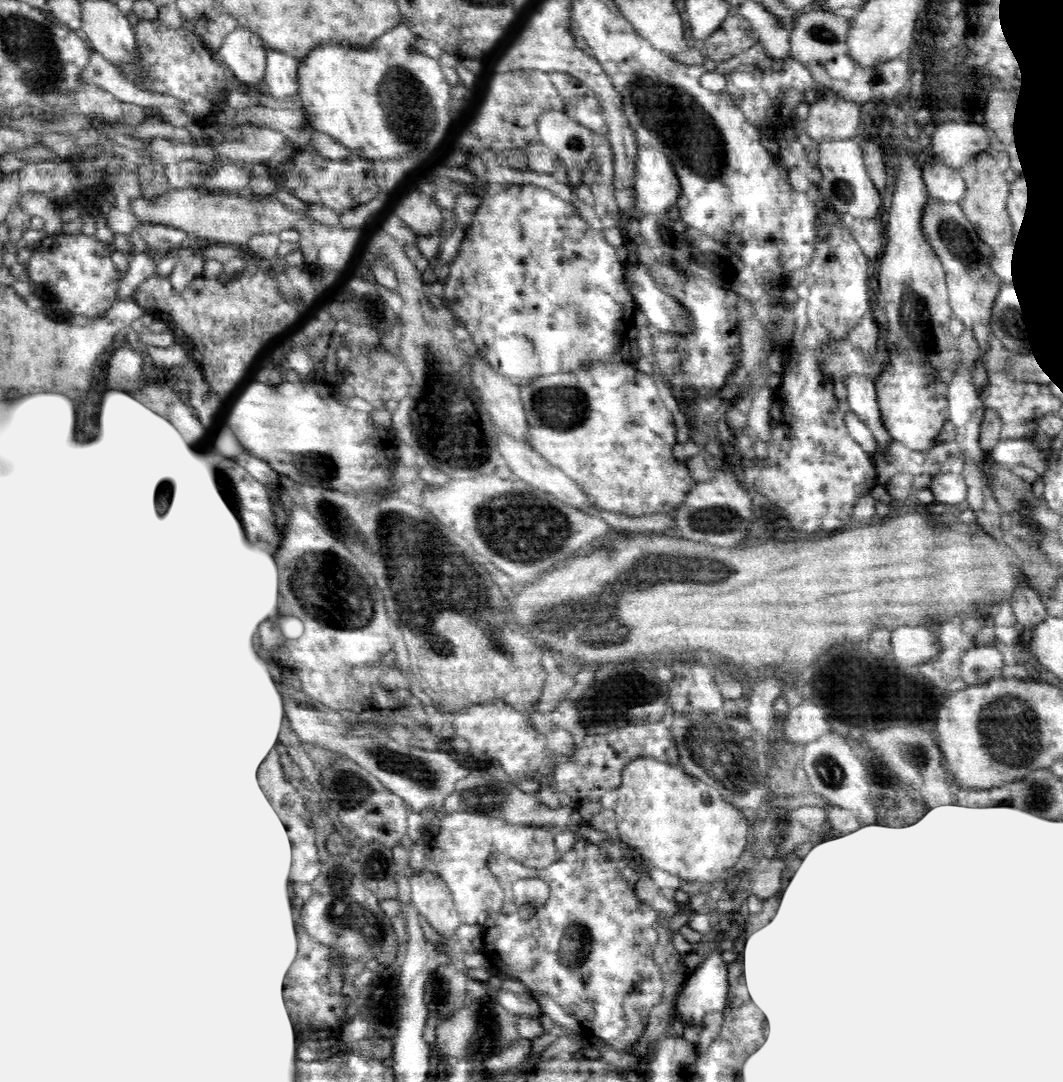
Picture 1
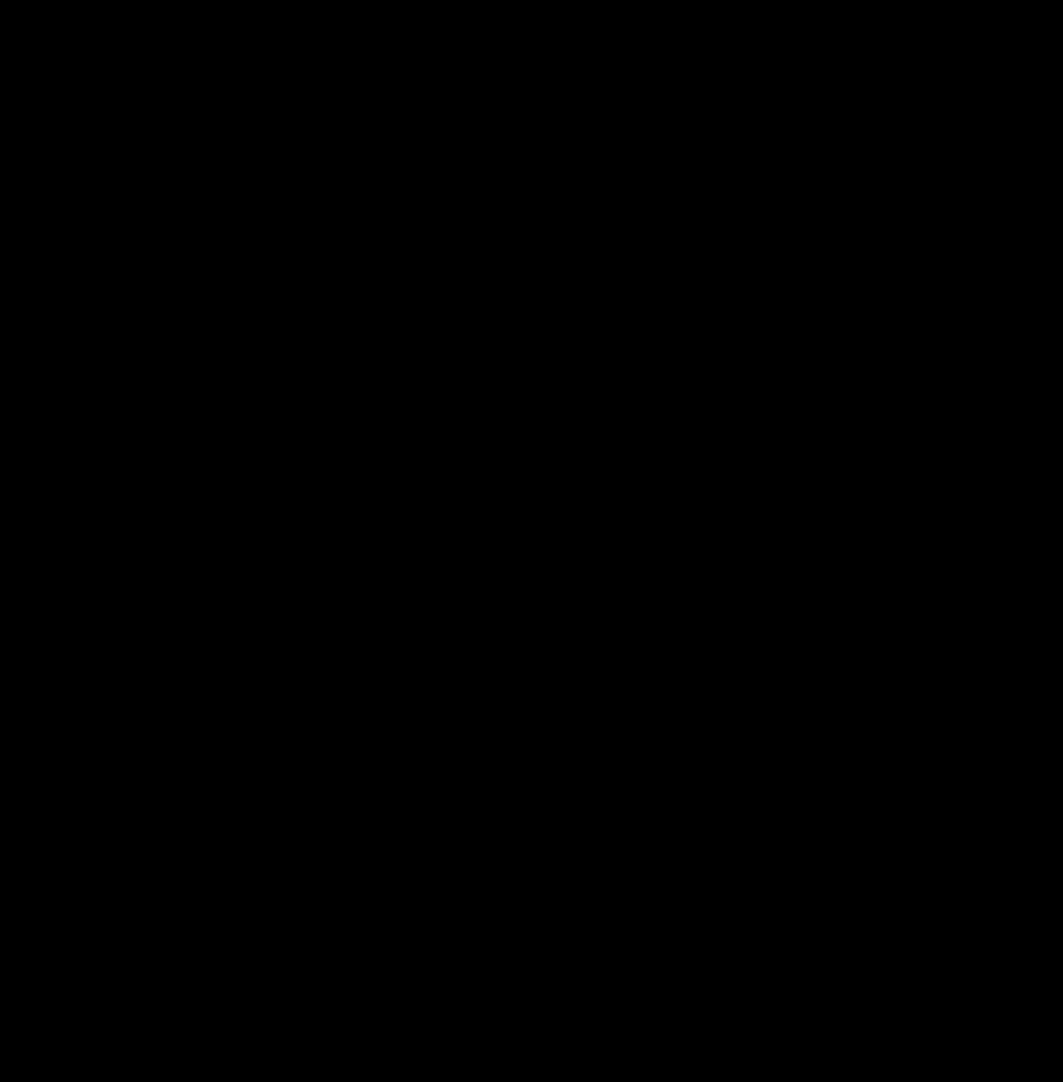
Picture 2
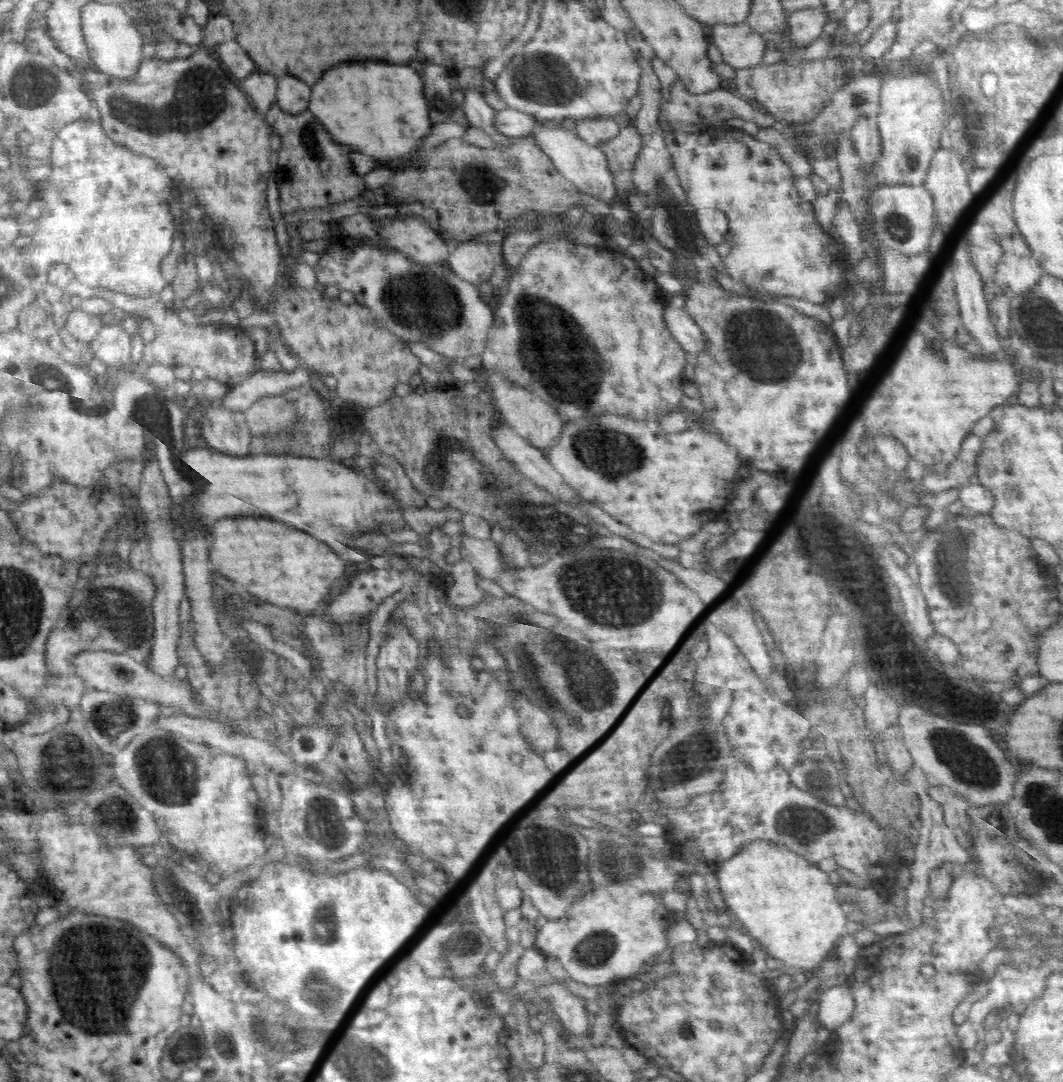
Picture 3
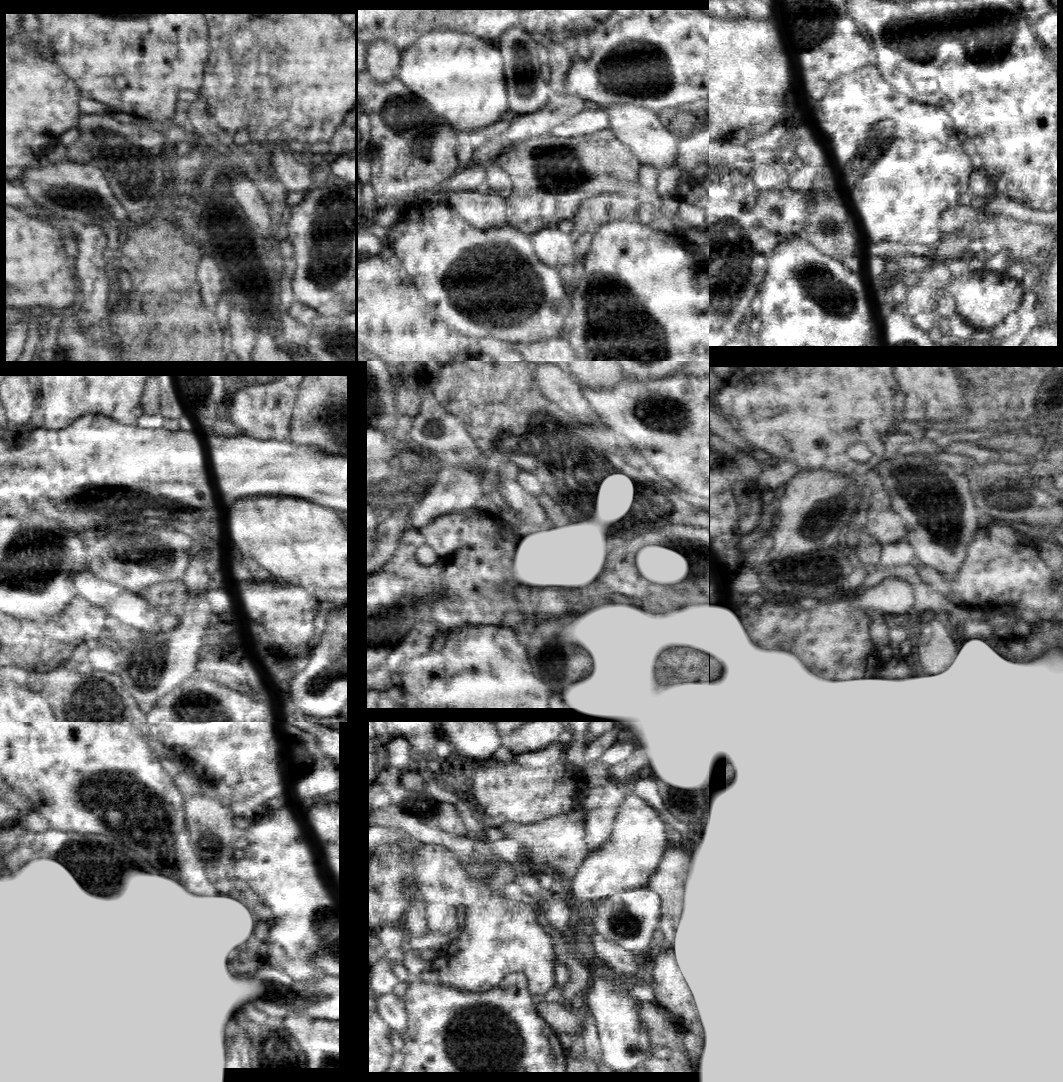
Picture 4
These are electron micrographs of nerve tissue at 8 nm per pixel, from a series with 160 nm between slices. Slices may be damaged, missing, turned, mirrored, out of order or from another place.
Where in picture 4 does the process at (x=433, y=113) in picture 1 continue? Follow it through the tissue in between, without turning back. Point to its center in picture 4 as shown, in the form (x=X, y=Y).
(x=463, y=76)

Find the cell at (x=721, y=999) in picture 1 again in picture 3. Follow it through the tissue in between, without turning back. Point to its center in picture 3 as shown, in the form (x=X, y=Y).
(x=836, y=1005)

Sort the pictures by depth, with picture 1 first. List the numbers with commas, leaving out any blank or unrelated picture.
1, 3, 4

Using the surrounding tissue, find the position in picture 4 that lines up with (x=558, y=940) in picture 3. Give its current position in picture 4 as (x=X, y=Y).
(x=928, y=562)

